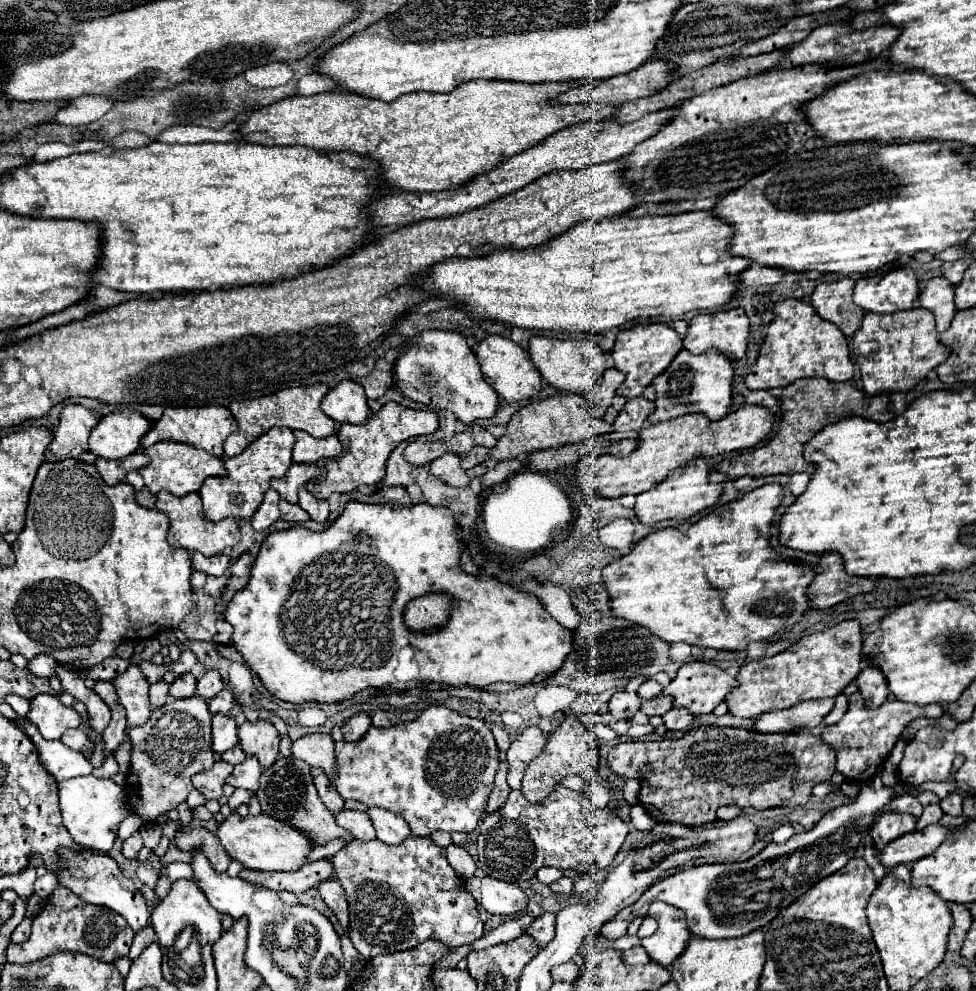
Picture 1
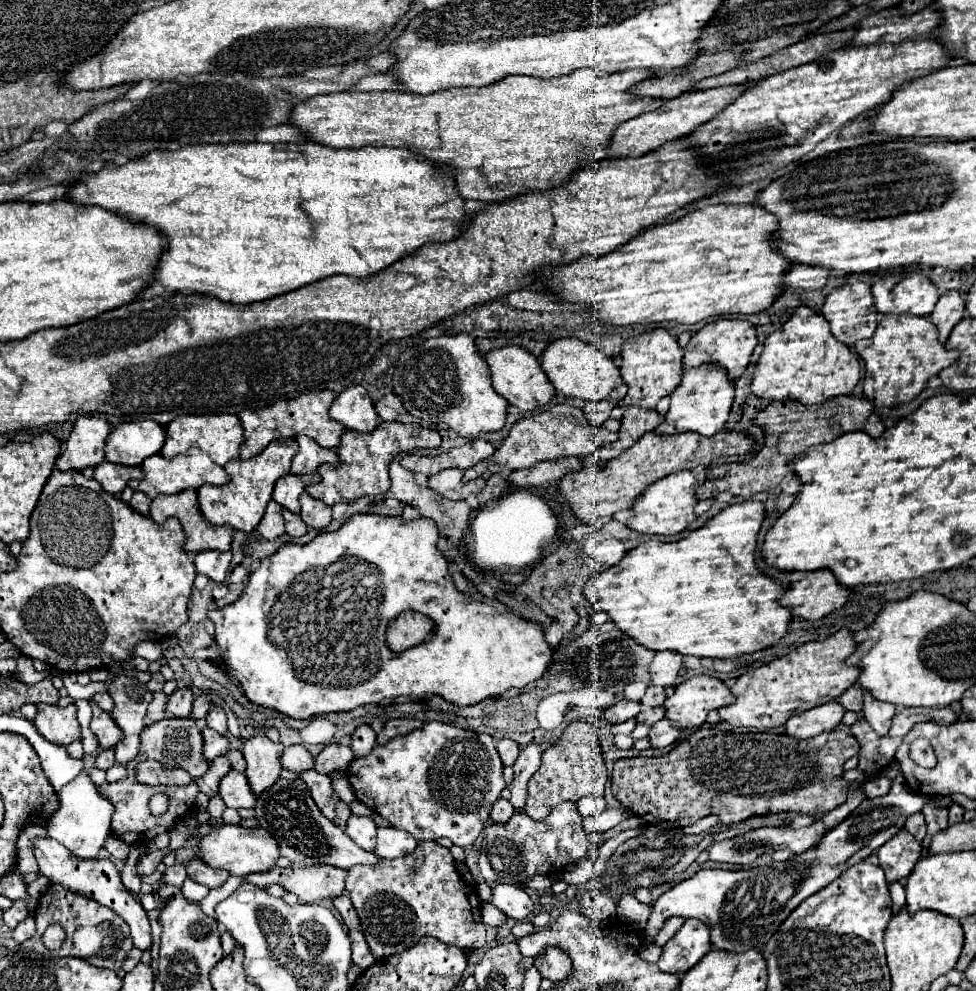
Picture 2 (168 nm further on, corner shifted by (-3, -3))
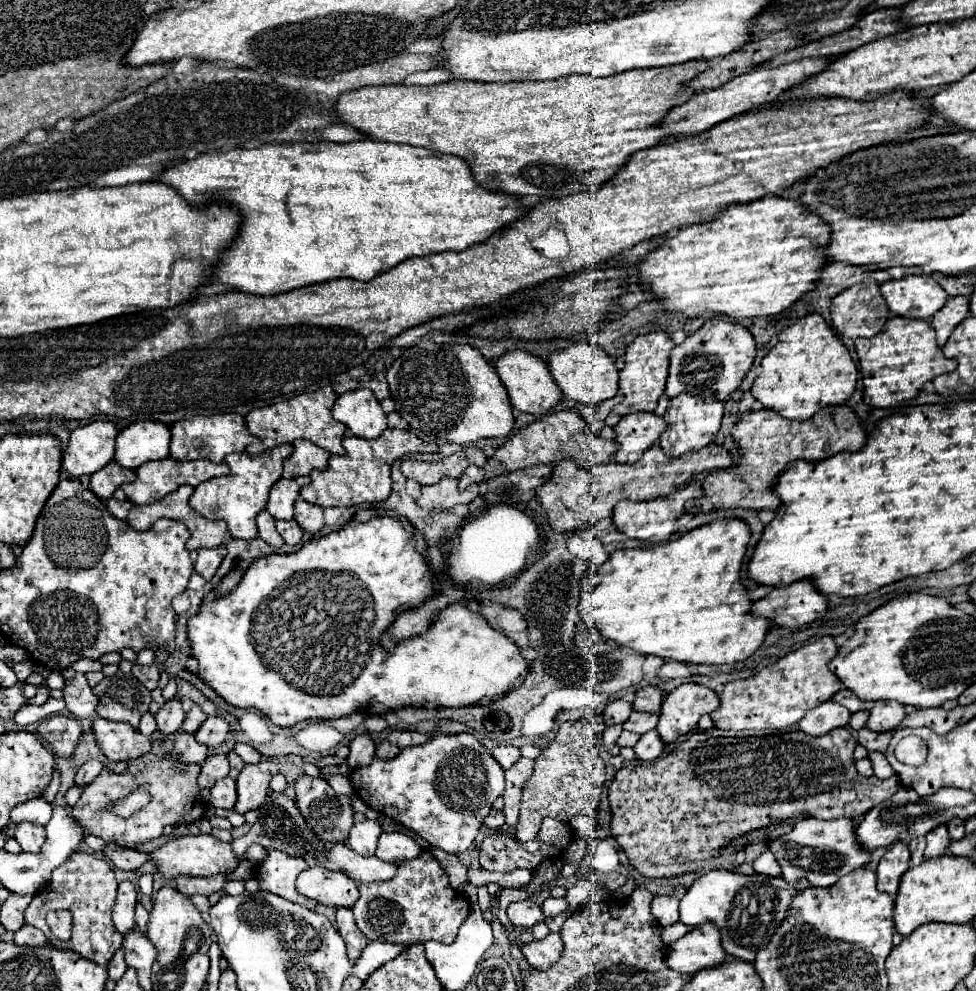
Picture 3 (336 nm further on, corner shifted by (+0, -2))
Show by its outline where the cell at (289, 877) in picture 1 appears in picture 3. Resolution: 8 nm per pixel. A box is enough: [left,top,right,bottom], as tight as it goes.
[295,865,359,909]

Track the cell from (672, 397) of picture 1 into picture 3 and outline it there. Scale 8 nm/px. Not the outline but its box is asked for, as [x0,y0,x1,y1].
[659,393,723,457]

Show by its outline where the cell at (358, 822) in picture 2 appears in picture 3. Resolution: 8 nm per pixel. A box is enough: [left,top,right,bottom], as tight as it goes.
[347,821,383,855]

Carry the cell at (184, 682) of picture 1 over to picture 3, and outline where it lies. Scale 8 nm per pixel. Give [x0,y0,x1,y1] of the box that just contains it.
[155,699,185,737]

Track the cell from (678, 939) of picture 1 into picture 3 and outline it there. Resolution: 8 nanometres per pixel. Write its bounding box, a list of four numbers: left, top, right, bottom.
[667,925,727,975]

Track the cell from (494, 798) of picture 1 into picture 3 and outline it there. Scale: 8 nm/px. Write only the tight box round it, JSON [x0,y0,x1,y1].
[485,811,505,831]

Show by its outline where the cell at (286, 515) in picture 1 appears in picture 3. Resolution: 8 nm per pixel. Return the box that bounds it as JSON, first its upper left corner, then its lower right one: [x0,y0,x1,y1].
[277,519,303,545]

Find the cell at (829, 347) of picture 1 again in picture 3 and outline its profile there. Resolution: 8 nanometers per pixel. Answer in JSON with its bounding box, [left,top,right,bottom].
[751,313,857,419]

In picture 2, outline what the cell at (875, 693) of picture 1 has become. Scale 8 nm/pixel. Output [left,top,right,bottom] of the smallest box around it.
[862,692,896,736]

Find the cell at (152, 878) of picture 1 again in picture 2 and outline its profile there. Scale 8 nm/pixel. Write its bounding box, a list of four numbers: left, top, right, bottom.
[138,852,166,876]

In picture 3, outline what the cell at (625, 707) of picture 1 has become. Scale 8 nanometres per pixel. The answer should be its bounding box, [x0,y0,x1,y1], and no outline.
[603,699,633,725]

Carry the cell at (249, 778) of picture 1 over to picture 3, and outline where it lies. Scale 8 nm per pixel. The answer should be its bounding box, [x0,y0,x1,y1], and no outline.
[209,777,237,809]

